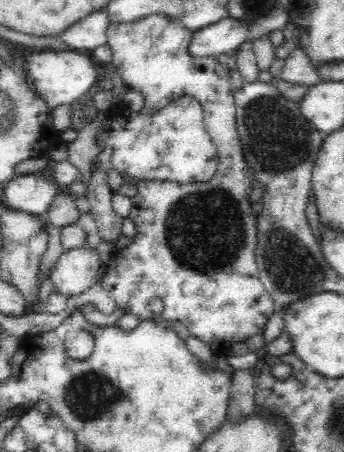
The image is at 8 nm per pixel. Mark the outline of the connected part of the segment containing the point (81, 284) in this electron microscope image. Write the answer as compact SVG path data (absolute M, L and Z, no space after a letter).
M86 246L62 251L51 268L50 282L63 296L82 294L99 281L100 255L96 248Z

